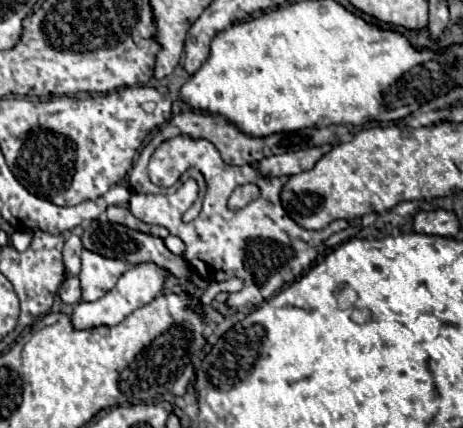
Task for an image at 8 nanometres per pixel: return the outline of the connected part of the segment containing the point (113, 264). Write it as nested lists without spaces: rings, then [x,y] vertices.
[[[85,250],[81,256],[81,288],[83,288],[83,302],[93,302],[105,296],[109,290],[115,288],[119,276],[127,270],[127,264],[119,258],[105,258],[91,250]]]

